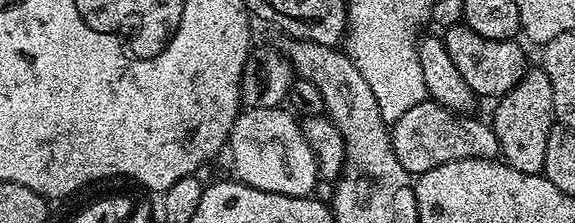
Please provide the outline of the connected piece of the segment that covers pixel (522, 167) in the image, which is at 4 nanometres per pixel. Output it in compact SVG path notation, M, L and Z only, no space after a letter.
M529 69L523 79L509 89L509 93L498 96L495 116L489 119L491 128L499 142L502 160L521 173L538 175L545 165L545 145L549 141L549 129L556 126L553 109L553 85L542 69Z

